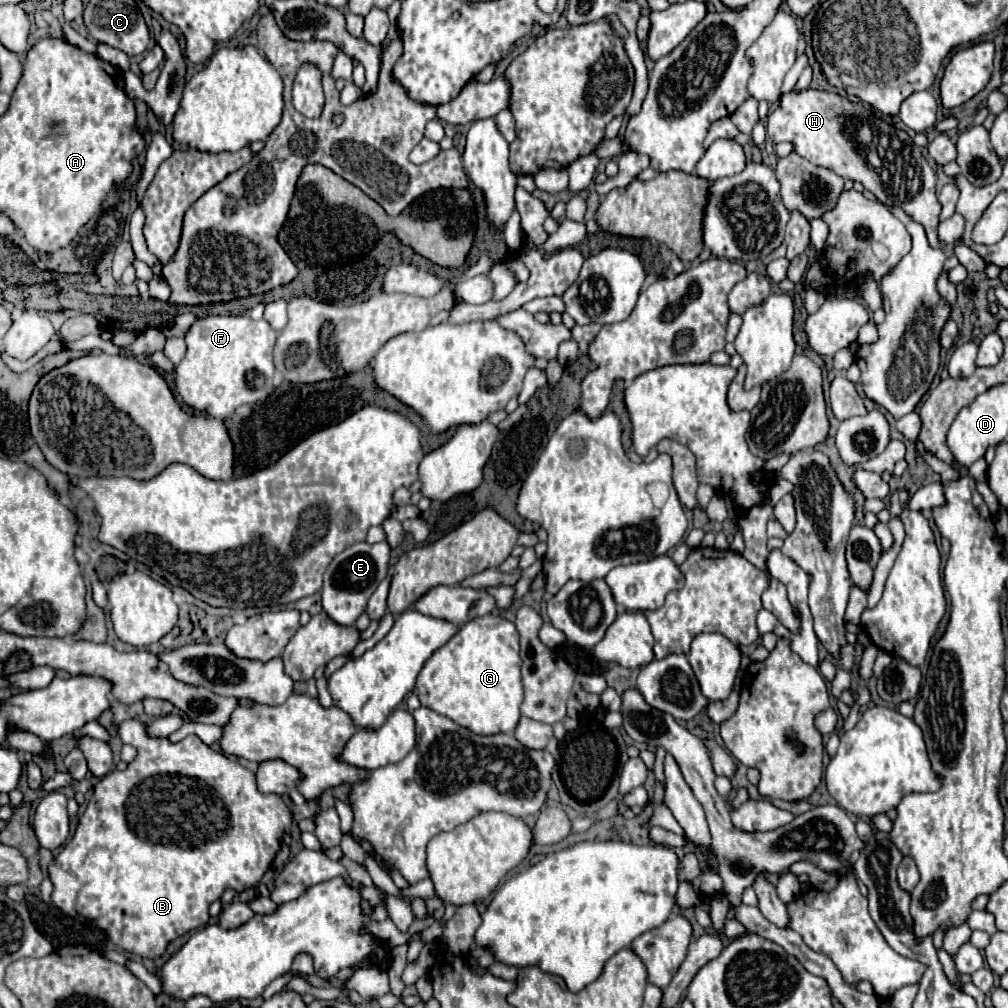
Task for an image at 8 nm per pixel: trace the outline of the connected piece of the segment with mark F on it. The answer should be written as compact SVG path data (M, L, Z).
M208 316L208 318L196 320L184 334L184 340L188 350L184 360L176 366L176 390L182 396L182 402L186 406L204 410L214 418L230 418L234 416L238 406L266 400L268 394L274 390L272 348L276 342L276 332L266 320L256 322L248 316Z

